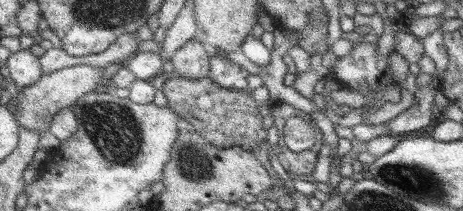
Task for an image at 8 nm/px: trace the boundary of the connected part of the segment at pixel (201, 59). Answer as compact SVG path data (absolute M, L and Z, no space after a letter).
M194 38L177 49L170 61L179 78L187 80L208 78L210 71L209 48Z

